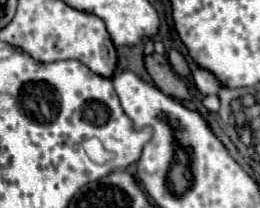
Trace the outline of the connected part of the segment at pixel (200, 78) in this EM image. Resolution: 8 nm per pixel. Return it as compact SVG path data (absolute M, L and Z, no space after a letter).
M201 66L193 72L193 80L195 80L195 86L201 94L217 94L223 88L221 82L215 78L215 74L209 72L207 68L201 68Z

